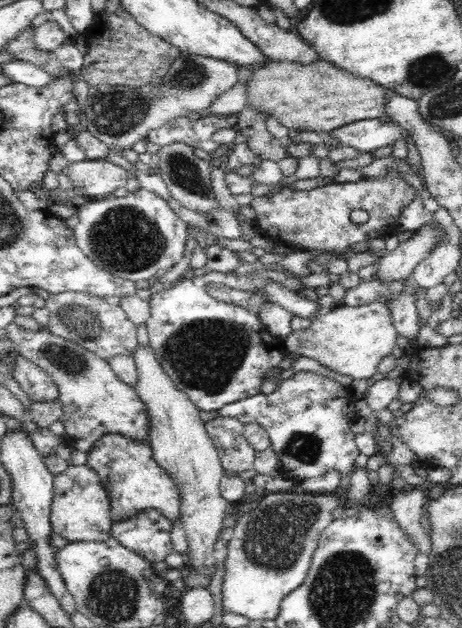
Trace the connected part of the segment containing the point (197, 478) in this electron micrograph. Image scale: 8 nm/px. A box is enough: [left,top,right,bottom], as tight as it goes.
[132,345,232,574]

